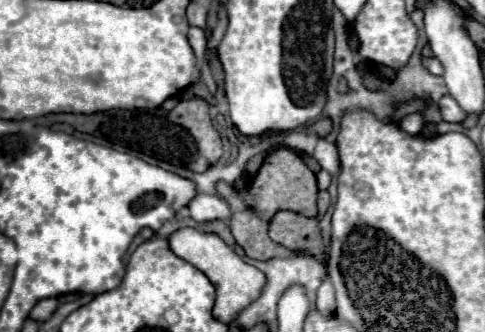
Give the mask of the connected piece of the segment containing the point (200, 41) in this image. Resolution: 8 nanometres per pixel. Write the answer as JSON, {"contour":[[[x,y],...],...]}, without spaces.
{"contour":[[[190,27],[188,41],[190,41],[190,47],[194,49],[194,55],[198,59],[204,59],[204,55],[206,55],[206,33],[204,33],[204,29]]]}

